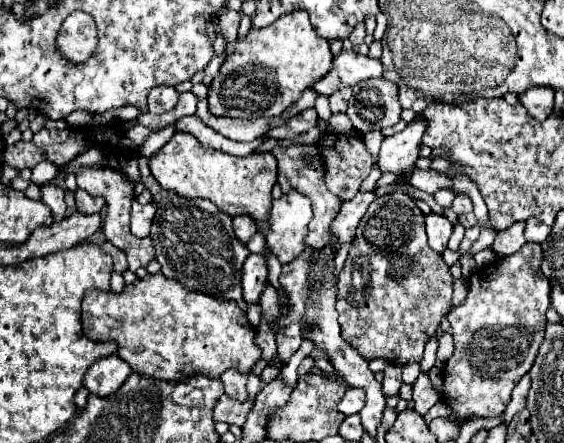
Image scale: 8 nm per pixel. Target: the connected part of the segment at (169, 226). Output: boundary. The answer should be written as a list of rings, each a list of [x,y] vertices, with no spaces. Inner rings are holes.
[[[169,192],[163,200],[159,200],[151,238],[155,240],[155,244],[161,242],[161,248],[157,248],[155,252],[157,262],[161,264],[161,272],[167,278],[175,278],[185,288],[195,292],[203,292],[205,288],[207,294],[235,300],[243,310],[247,310],[247,304],[241,296],[241,266],[249,256],[249,250],[235,238],[231,220],[233,218],[229,214],[221,212],[209,200],[189,200]]]

